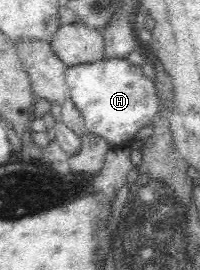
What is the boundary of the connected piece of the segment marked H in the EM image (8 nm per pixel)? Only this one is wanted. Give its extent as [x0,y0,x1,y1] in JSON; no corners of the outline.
[65,57,160,147]

